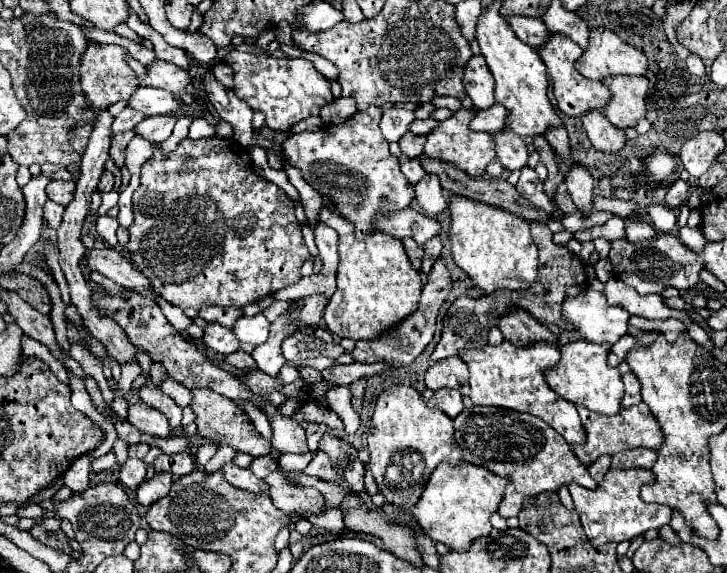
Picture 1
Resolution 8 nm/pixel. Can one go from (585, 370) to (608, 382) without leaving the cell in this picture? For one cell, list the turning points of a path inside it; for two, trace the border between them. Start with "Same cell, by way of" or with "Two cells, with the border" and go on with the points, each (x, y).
Same cell, by way of (596, 378)

